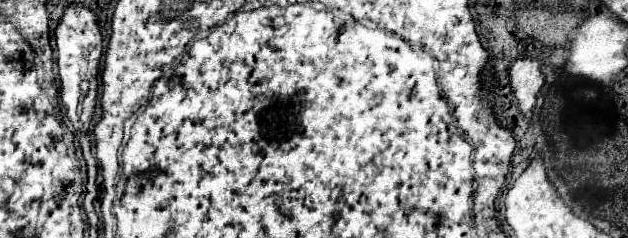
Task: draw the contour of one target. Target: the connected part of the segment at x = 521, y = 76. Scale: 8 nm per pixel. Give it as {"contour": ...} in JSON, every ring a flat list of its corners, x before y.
{"contour":[[516,58,510,66,508,78,522,114,530,116,536,102,536,94,544,84,540,64,534,58]]}

